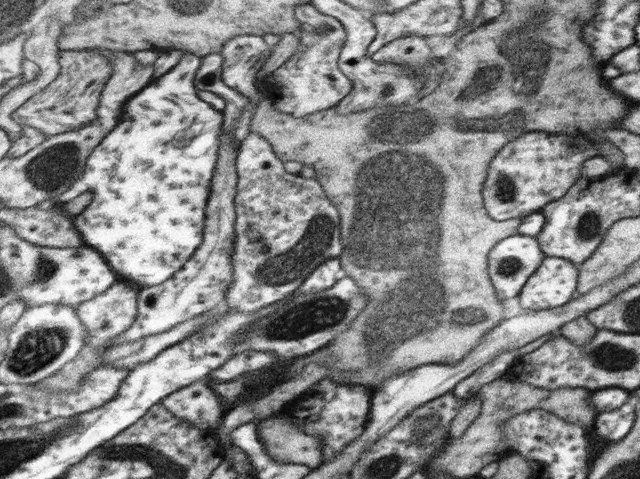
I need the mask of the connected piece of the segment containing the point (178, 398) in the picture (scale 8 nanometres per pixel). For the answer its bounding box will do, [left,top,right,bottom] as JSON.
[162,380,228,429]

